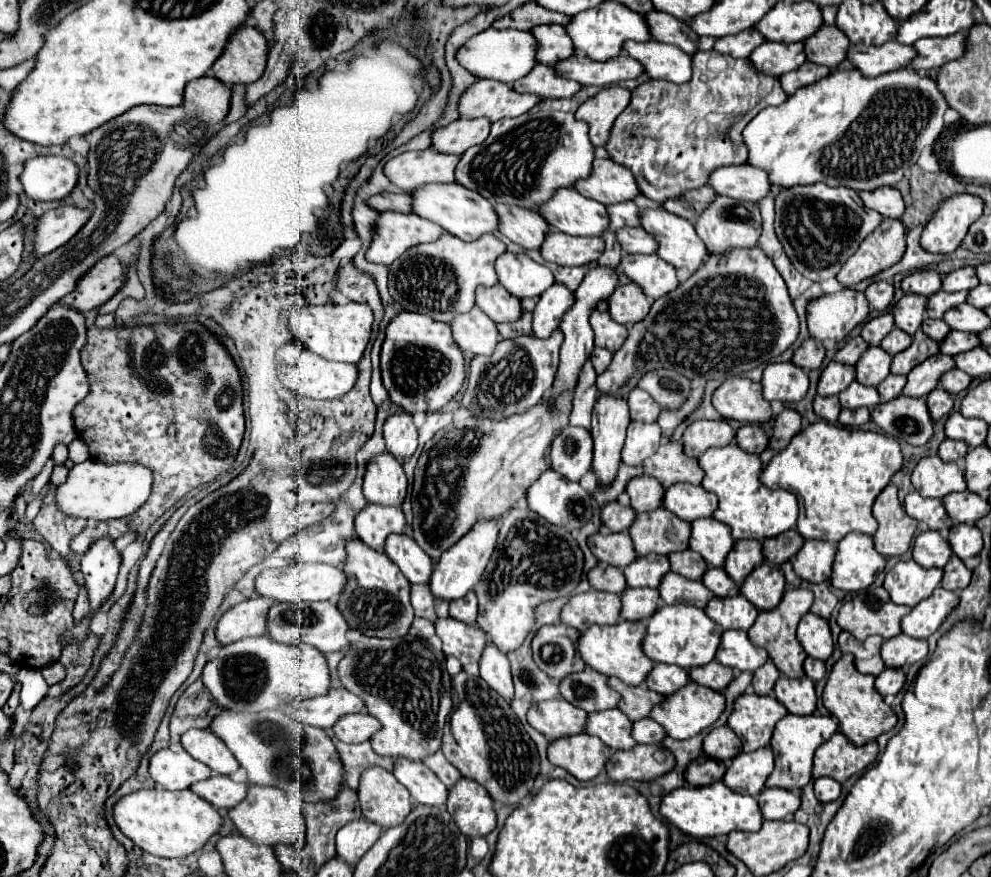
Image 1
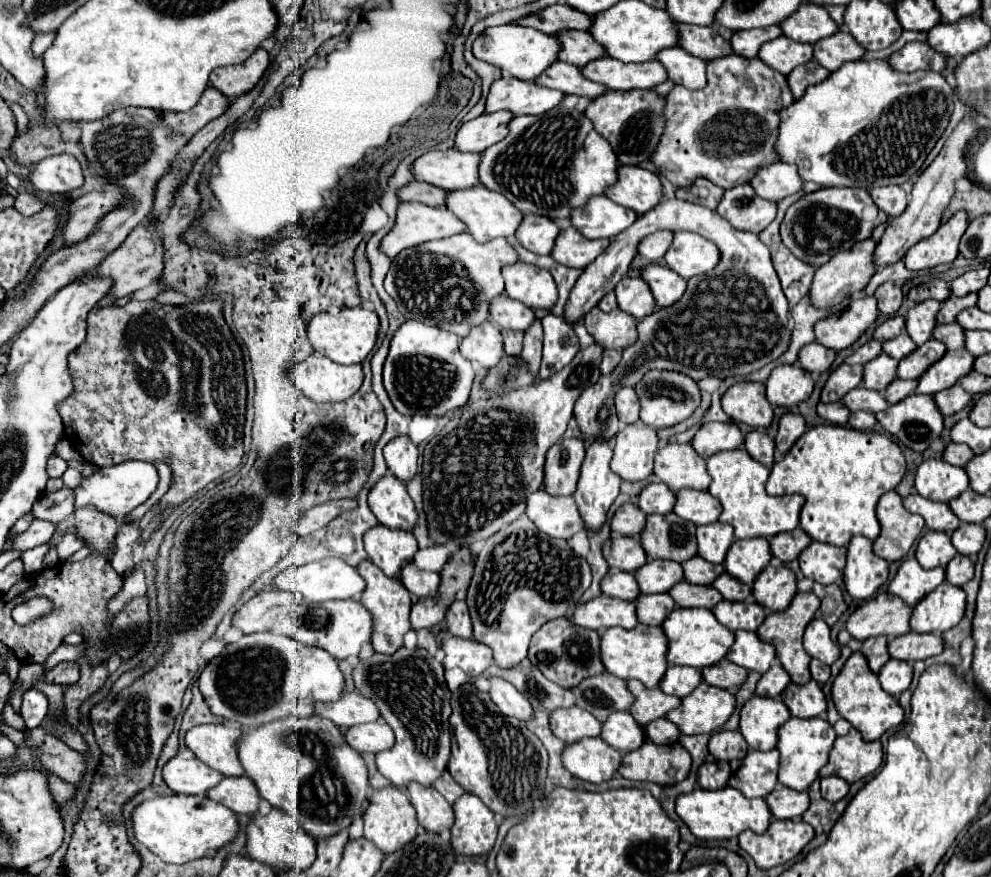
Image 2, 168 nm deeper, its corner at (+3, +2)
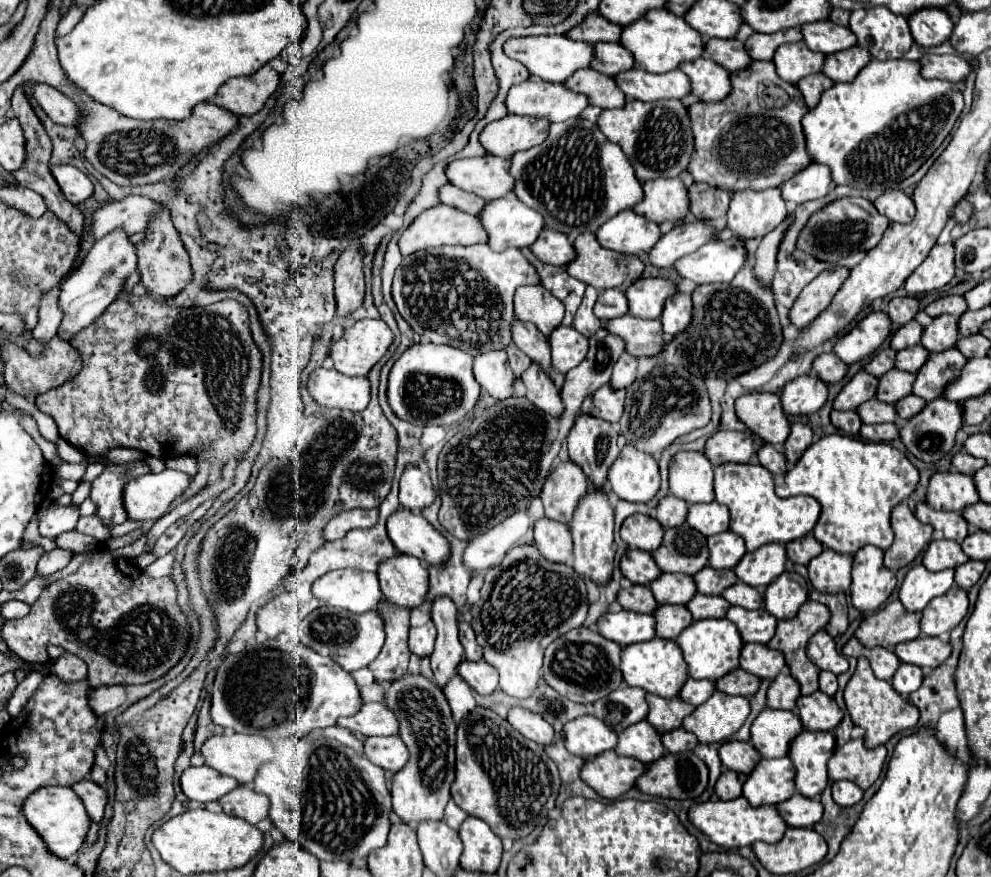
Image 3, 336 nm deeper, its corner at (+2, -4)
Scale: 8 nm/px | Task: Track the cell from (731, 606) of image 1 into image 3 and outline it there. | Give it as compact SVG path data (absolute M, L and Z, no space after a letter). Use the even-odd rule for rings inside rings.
M731 606L727 618L733 624L737 624L739 634L745 642L757 642L757 644L767 644L773 638L777 626L777 618L769 614L765 608L745 610L741 606Z

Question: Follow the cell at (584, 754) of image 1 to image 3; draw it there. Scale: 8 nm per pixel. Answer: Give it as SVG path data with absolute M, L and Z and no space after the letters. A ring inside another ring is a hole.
M607 750L585 764L581 778L603 798L615 800L629 792L637 778L645 774L645 764L629 756L619 756L613 750Z

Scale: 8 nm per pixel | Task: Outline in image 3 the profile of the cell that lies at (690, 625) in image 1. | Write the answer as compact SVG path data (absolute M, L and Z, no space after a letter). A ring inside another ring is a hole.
M727 618L697 620L689 628L685 628L685 632L681 632L681 636L675 642L683 650L683 658L689 666L691 678L719 680L725 674L739 668L739 654L741 654L741 648L743 648L743 640L739 636L737 626L733 622L729 622Z

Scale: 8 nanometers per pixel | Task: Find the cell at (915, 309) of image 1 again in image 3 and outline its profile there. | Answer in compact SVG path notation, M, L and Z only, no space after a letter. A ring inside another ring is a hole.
M951 314L939 316L937 320L933 320L931 326L927 326L923 330L923 338L921 344L925 348L929 348L929 352L943 352L949 348L955 348L957 340L959 340L959 326L957 326L957 318Z

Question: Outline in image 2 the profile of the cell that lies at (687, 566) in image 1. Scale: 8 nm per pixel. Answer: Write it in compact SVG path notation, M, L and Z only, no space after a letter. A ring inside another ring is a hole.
M692 556L692 560L682 562L682 570L684 570L684 580L690 584L712 584L712 580L722 572L722 566L710 564L700 556Z

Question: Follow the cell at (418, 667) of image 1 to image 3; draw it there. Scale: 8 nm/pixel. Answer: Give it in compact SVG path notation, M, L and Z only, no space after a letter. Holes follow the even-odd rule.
M405 674L405 678L397 680L397 684L387 686L385 704L393 708L399 718L399 736L411 752L409 766L393 776L393 810L411 828L423 820L443 820L445 806L451 800L449 788L455 780L455 724L451 708L443 692L433 682L425 676L413 674Z

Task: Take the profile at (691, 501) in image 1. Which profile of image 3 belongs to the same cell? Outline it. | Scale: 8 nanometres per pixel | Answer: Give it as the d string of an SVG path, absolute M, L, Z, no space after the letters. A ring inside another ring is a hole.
M719 502L691 504L687 524L703 532L705 536L713 536L729 530L729 510Z

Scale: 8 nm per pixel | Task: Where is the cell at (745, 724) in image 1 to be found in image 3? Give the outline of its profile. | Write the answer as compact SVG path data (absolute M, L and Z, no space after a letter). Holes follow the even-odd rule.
M765 708L751 726L751 742L763 758L783 758L803 724L795 712Z

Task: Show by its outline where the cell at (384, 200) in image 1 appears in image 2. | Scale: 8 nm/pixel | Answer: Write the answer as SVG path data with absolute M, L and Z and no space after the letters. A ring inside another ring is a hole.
M410 182L410 184L402 186L396 194L402 202L420 202L426 206L444 206L446 190L438 190L436 186L428 186L424 182Z

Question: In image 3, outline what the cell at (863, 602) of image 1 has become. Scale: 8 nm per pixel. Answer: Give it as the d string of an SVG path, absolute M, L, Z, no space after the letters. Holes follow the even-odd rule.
M895 600L879 612L875 612L873 616L867 616L855 632L855 638L865 648L875 648L879 644L881 648L891 650L899 642L915 640L921 634L919 622L921 612L907 612L903 604Z

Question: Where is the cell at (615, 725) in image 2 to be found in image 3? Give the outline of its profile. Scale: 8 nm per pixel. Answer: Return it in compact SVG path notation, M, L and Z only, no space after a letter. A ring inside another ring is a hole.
M647 720L625 728L625 732L619 732L619 744L615 750L623 756L641 760L643 764L653 764L667 752L661 742L661 734Z

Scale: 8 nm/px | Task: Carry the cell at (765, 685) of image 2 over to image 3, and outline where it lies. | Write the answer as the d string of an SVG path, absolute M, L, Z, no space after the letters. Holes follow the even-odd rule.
M779 674L769 686L767 706L779 710L795 710L795 702L799 696L799 682L789 674Z

